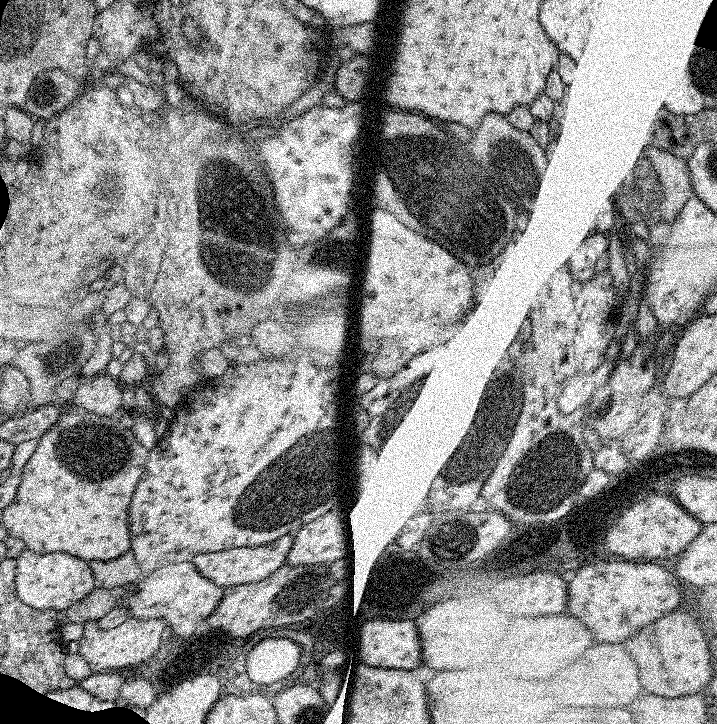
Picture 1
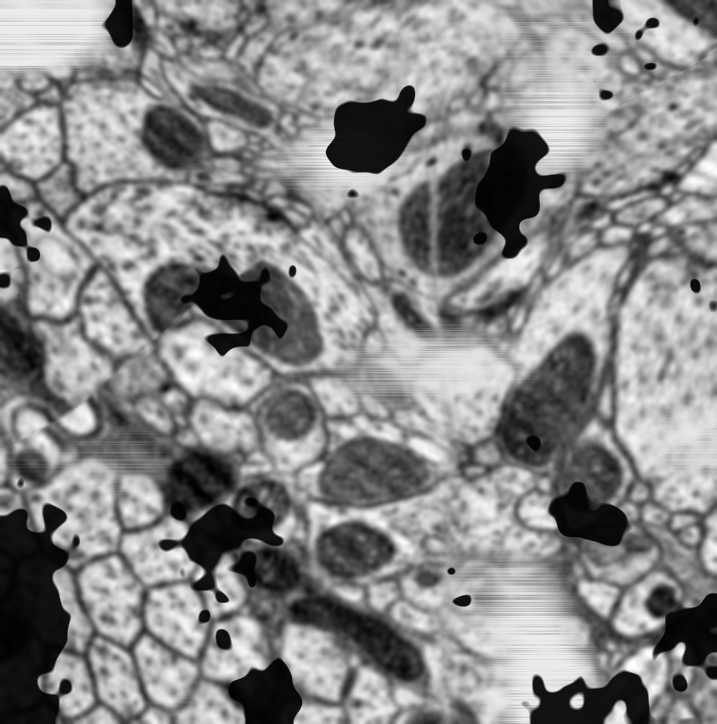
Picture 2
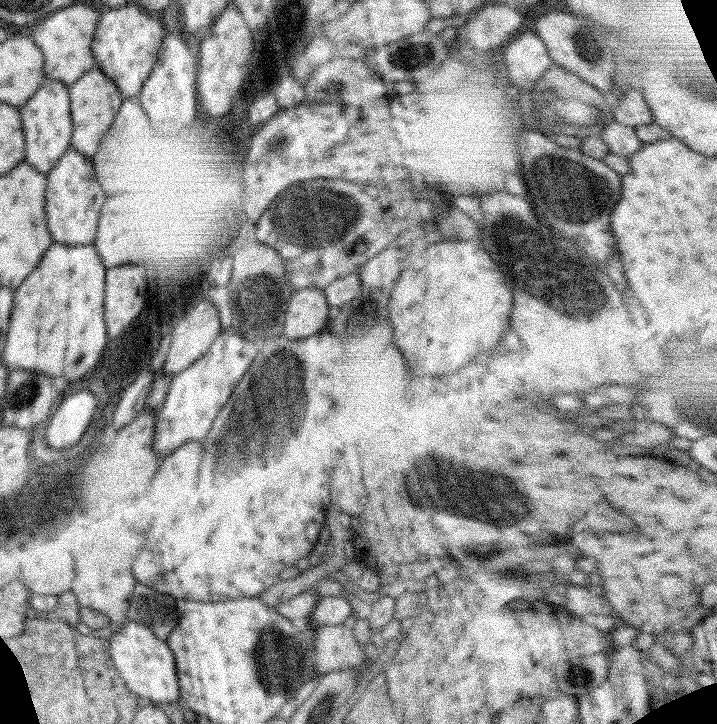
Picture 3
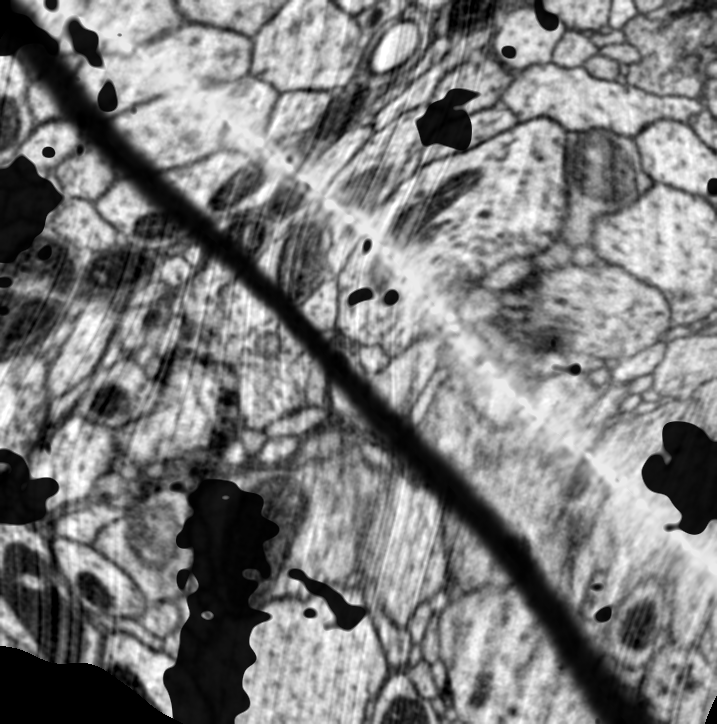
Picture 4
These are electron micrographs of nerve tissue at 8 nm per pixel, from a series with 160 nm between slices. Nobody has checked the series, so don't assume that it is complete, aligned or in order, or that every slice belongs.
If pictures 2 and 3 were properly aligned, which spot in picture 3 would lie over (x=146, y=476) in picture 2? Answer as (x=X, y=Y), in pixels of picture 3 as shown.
(x=131, y=316)

